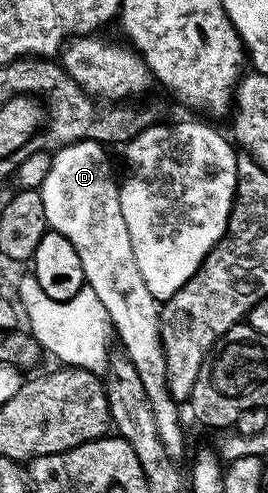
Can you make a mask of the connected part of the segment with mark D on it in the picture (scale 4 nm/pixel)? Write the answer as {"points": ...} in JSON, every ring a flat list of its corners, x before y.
{"points":[[78,140,66,144,51,156,49,172,38,188,42,197,42,209,46,209,46,221,51,230,62,233,70,245,78,252,78,261,82,261,82,273,87,287,98,293,98,301,106,309,112,322,112,329,119,346,134,361,134,369,138,369,138,377,142,377,142,385,146,385,146,393,154,409,154,421,158,421,158,437,162,437,162,445,166,445,166,453,180,457,184,451,184,431,180,428,180,411,177,400,168,394,166,381,166,357,160,344,160,309,161,304,146,289,146,281,142,281,142,273,138,269,138,261,134,261,134,249,130,245,130,233,126,229,126,217,122,217,120,189,117,176,112,176,112,163,108,160,105,144,94,140]]}

